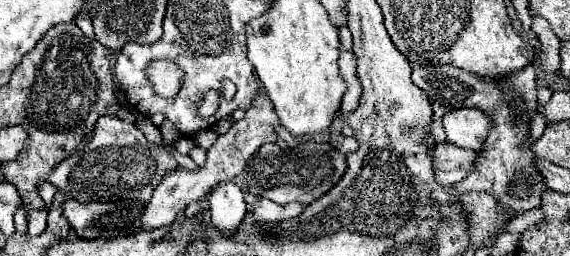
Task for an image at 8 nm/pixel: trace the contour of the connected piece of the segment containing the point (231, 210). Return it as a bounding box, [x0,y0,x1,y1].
[210,182,246,236]

